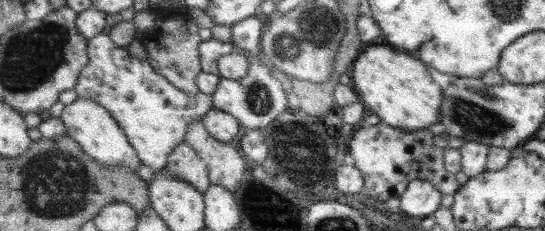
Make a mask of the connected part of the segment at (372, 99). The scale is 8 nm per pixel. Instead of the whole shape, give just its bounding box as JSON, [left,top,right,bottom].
[349,42,442,132]

